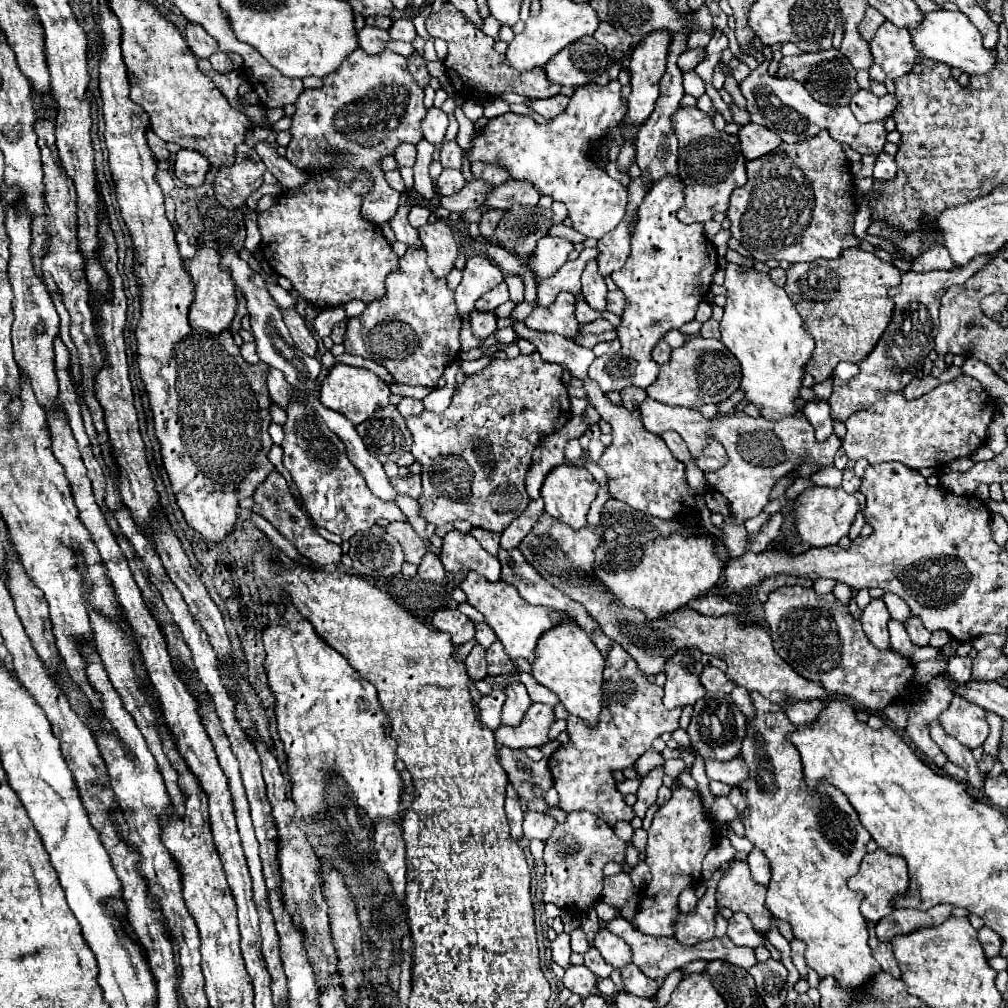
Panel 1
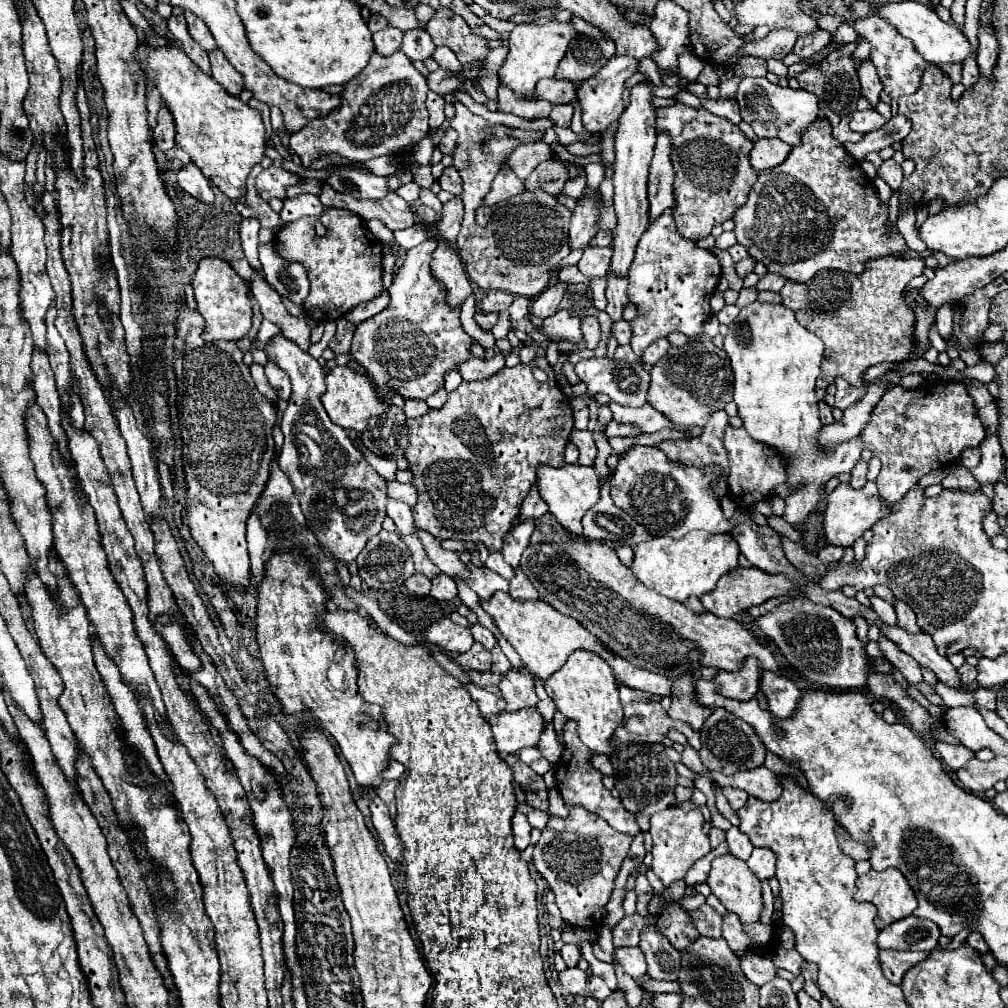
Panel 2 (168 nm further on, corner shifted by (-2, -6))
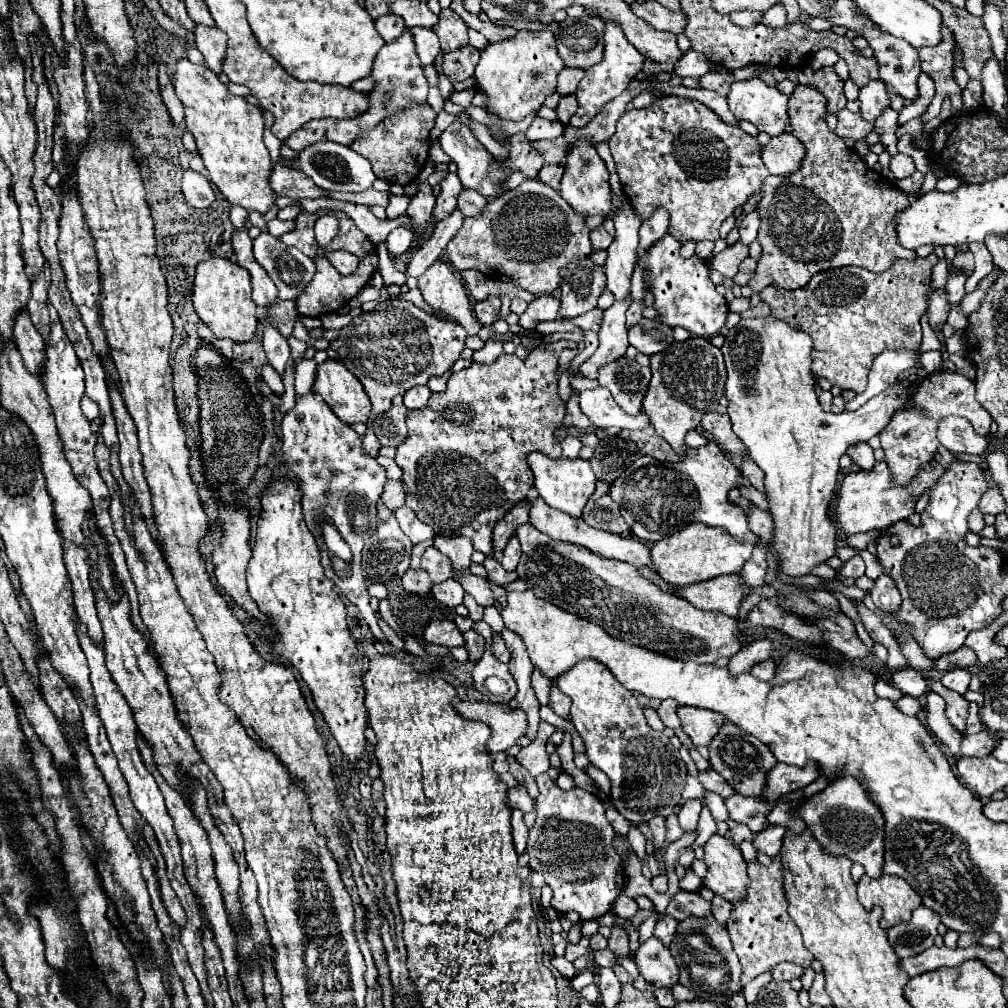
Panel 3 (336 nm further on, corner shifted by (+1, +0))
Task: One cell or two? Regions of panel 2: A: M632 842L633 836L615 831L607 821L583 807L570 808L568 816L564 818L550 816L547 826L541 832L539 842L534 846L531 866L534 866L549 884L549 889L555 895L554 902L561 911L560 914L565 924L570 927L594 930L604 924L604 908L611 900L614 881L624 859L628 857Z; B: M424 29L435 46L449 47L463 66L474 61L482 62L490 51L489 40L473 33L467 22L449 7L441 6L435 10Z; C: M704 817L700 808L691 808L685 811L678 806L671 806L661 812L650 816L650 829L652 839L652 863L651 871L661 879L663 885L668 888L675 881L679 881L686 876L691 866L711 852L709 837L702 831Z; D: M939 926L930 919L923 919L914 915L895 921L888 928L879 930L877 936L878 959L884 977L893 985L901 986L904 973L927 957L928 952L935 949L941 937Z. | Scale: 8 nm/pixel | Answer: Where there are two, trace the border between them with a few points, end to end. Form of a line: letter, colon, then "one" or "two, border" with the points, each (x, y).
A: one
B: one
C: one
D: two, border (878, 948), (910, 949), (927, 953)

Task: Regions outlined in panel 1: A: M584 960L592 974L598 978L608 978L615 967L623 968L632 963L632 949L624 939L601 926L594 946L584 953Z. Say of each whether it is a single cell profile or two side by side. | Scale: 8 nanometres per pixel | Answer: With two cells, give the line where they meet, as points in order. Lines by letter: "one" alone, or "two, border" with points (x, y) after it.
A: two, border (594, 945), (602, 957), (614, 967)

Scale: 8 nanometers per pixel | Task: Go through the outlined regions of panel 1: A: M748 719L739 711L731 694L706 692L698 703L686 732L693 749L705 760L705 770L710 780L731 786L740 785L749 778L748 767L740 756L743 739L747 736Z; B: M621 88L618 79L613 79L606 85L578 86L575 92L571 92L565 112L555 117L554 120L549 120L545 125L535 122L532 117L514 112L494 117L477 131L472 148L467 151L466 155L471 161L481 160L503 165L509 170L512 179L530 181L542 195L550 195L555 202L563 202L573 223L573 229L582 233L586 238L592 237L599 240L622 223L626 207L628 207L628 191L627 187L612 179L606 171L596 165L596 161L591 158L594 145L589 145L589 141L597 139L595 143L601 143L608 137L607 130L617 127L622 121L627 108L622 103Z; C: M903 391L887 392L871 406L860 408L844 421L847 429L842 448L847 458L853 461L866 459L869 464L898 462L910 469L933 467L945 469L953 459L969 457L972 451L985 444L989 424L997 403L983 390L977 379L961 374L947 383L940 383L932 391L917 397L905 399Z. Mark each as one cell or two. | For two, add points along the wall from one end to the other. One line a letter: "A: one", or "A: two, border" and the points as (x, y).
A: two, border (740, 756), (725, 761), (710, 758), (705, 760)
B: one
C: one

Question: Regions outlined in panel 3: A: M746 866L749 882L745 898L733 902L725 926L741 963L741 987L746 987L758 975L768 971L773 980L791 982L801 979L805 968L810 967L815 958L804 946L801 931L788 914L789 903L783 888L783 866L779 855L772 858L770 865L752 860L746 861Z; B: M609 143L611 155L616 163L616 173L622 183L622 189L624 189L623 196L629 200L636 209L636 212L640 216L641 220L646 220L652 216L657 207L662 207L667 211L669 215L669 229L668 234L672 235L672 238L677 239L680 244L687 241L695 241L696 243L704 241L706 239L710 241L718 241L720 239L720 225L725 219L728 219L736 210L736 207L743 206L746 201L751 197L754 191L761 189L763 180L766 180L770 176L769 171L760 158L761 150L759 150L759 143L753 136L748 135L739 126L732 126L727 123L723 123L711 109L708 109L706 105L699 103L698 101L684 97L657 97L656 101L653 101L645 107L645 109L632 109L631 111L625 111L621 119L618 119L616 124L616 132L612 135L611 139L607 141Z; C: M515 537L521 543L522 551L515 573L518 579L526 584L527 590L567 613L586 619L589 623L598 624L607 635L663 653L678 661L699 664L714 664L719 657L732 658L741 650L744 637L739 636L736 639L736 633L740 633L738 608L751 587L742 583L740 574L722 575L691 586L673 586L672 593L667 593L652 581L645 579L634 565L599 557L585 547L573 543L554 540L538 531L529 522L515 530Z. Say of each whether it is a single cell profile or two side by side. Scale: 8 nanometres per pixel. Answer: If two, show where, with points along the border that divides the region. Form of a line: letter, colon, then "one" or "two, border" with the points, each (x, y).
A: two, border (805, 967), (791, 961), (785, 961), (779, 962), (771, 971)
B: one
C: two, border (672, 593), (676, 593), (700, 609), (720, 610), (736, 618)

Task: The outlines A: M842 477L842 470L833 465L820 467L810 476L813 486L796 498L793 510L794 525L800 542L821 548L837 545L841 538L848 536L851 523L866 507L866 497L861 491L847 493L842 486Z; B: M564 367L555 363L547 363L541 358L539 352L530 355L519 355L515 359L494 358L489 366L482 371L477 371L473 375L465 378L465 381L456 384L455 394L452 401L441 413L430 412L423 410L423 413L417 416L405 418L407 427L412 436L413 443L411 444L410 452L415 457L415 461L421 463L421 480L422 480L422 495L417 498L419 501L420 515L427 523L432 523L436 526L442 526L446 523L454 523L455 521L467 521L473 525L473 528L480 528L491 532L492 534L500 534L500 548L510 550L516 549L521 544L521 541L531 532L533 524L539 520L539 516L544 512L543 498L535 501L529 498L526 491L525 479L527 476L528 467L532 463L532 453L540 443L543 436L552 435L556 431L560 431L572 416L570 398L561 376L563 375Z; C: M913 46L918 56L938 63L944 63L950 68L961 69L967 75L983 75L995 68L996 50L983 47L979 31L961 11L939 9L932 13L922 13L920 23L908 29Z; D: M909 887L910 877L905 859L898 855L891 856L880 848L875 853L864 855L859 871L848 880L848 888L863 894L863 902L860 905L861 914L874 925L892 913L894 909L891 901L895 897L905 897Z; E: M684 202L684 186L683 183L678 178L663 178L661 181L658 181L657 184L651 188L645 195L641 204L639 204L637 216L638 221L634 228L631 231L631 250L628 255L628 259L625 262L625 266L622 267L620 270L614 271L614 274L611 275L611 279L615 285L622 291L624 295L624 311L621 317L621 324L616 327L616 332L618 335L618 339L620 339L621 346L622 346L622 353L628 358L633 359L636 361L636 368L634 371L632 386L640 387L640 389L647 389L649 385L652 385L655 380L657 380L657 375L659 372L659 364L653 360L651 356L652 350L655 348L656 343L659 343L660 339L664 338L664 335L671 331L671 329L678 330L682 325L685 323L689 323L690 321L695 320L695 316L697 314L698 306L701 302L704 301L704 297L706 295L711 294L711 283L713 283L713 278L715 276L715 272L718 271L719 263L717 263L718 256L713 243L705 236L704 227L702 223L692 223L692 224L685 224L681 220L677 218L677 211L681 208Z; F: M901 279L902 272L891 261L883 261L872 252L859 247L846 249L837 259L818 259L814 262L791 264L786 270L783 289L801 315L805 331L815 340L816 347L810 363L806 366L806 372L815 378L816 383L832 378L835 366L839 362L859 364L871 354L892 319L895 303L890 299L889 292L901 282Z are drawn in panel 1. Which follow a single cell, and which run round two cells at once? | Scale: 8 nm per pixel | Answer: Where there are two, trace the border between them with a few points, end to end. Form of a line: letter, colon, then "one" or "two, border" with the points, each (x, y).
A: two, border (813, 484), (832, 487), (841, 486)
B: two, border (531, 500), (522, 513), (500, 534)
C: one
D: one
E: one
F: one

